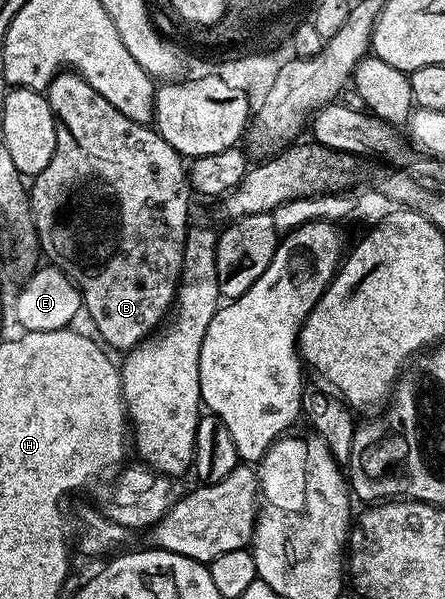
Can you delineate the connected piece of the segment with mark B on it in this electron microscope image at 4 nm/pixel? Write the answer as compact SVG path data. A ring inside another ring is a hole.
M76 72L56 74L48 88L47 97L49 106L53 109L53 117L57 119L58 124L57 147L55 148L55 156L51 156L51 164L47 164L47 168L43 168L43 172L36 175L32 179L33 186L31 182L28 187L29 208L33 211L33 223L37 229L39 250L44 257L45 254L49 257L46 259L52 260L60 266L62 272L76 284L77 289L81 292L81 304L84 313L86 315L89 313L94 328L101 333L102 339L100 338L100 341L106 347L114 346L115 349L121 350L120 352L128 352L150 337L166 321L167 315L173 309L177 288L181 280L185 231L191 225L191 219L189 219L191 187L187 173L187 162L177 153L175 148L171 148L171 144L167 144L167 140L163 140L163 136L157 133L152 125L136 122L123 116L123 112L119 112L119 108L115 108L115 104L103 100L103 96L99 96L99 92L95 92L95 88L91 88L91 84L87 84L85 79Z

